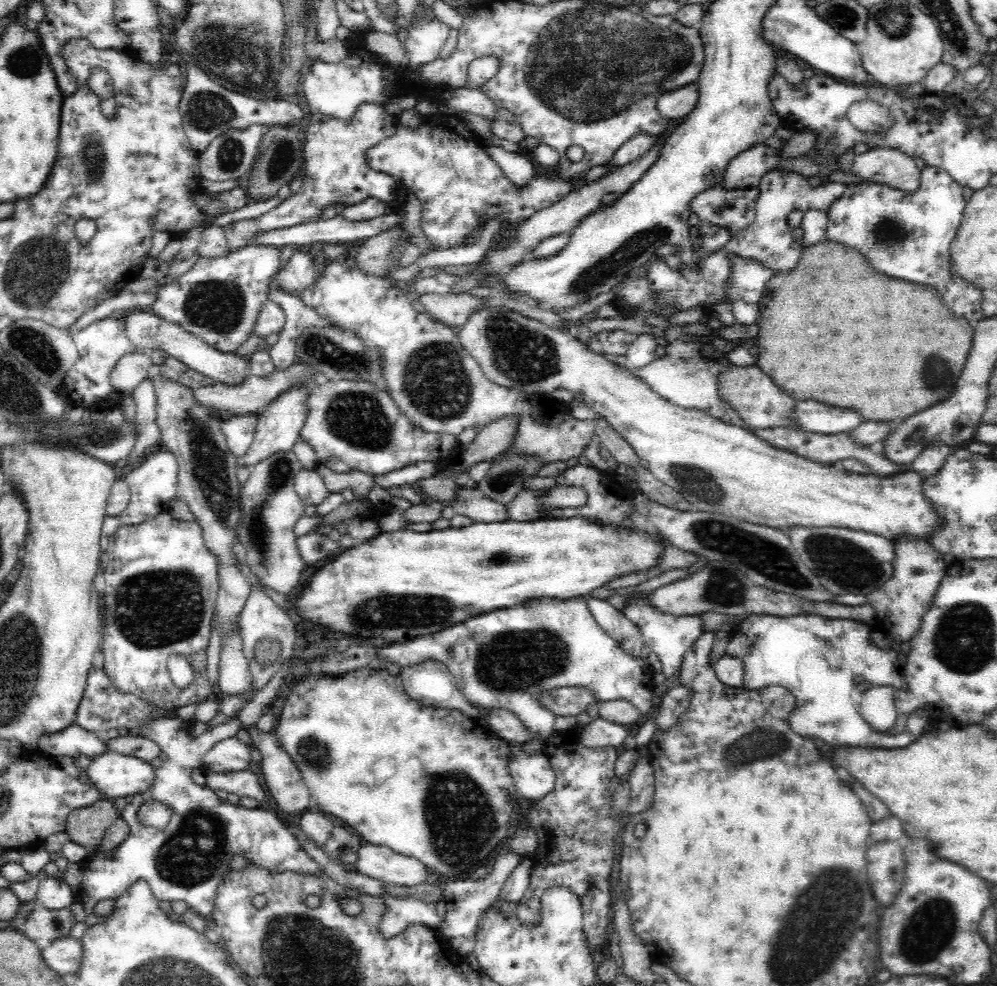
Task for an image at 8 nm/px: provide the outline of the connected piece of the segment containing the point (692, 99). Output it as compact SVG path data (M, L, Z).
M695 83L684 84L682 88L662 94L656 100L656 107L660 115L667 117L671 122L682 120L692 112L698 98L698 86Z

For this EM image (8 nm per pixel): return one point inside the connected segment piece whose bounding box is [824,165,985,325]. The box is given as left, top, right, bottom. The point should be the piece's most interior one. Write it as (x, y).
(908, 236)

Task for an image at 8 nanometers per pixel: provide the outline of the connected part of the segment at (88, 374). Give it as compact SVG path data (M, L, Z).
M116 316L94 320L87 327L77 330L73 335L80 360L72 366L72 370L66 374L63 380L62 395L65 400L74 406L83 406L86 409L108 411L118 408L124 394L116 391L110 382L110 376L115 362L127 352L136 350L136 347L128 340L124 323Z

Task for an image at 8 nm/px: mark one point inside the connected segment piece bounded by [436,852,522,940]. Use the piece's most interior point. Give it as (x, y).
(464, 900)

